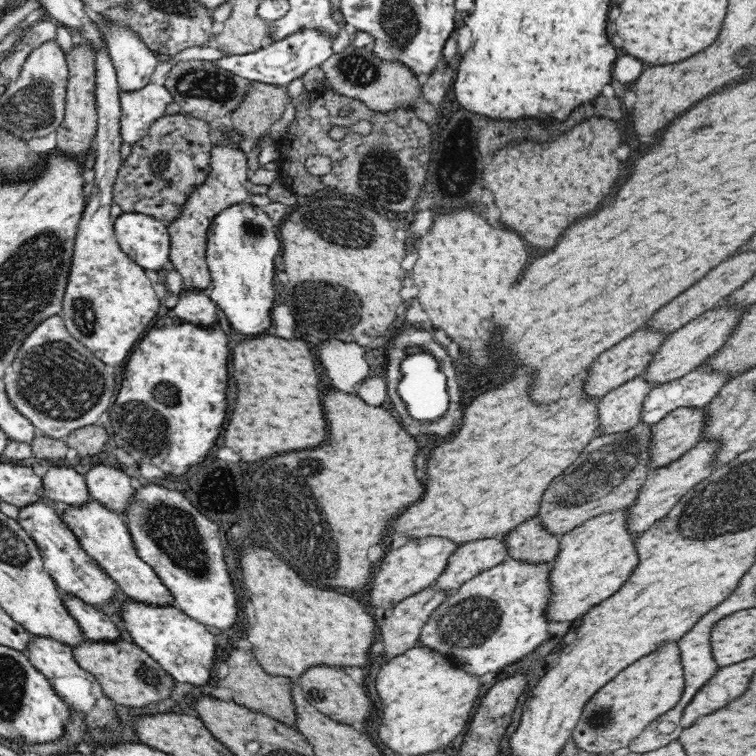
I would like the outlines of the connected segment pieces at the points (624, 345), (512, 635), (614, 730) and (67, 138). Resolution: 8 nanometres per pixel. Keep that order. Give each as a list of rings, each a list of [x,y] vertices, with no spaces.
[[[648,327],[646,330],[638,330],[638,332],[634,332],[632,336],[624,338],[624,340],[618,342],[612,350],[602,352],[600,358],[590,365],[588,378],[583,382],[581,392],[585,394],[585,396],[589,396],[589,398],[601,398],[611,390],[622,386],[625,382],[633,380],[639,375],[642,376],[655,350],[658,350],[658,347],[667,336],[668,334],[656,332]]]
[[[508,558],[453,590],[426,619],[417,645],[449,658],[475,676],[499,672],[551,638],[545,610],[551,599],[551,562],[532,564]]]
[[[670,642],[622,670],[618,678],[610,680],[602,690],[598,690],[598,694],[594,694],[592,700],[588,700],[571,735],[574,744],[580,750],[595,755],[629,748],[632,740],[635,740],[652,720],[674,708],[674,704],[682,696],[682,690],[684,678],[678,644]]]
[[[82,42],[80,46],[72,47],[66,55],[69,68],[69,79],[66,84],[65,116],[56,132],[55,151],[68,156],[86,154],[94,146],[97,131],[97,106],[96,106],[96,53],[89,42]]]

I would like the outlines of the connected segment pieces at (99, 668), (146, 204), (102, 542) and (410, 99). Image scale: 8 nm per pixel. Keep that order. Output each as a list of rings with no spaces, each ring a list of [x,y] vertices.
[[[84,639],[73,648],[73,655],[84,670],[96,677],[103,693],[114,703],[142,707],[160,702],[172,694],[173,678],[145,650],[127,641],[89,641]]]
[[[187,114],[164,115],[150,126],[146,136],[131,146],[131,153],[123,159],[113,186],[113,200],[121,206],[124,213],[137,212],[150,215],[159,221],[172,222],[180,213],[188,195],[194,187],[202,184],[210,172],[211,150],[214,144],[208,135],[210,126]]]
[[[90,498],[81,505],[70,505],[61,515],[60,519],[77,536],[86,554],[89,554],[94,562],[119,584],[119,588],[126,596],[152,605],[175,606],[174,597],[167,592],[158,575],[136,554],[130,531],[120,514],[106,508],[100,501]]]
[[[351,43],[342,52],[332,53],[320,66],[325,73],[327,85],[336,94],[360,100],[368,108],[385,113],[398,107],[412,106],[413,102],[421,96],[421,88],[414,71],[408,69],[400,61],[384,61],[372,50],[355,48]]]

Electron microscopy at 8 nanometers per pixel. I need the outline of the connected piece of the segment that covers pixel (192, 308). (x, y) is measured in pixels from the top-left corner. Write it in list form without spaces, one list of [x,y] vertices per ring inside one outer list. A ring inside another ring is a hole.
[[[200,289],[182,290],[176,306],[168,312],[169,317],[176,317],[186,323],[204,327],[218,327],[218,306]]]

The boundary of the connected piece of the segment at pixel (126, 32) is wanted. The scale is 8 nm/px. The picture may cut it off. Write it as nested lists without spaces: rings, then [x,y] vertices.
[[[102,13],[93,15],[94,21],[104,35],[111,61],[117,72],[120,91],[144,88],[150,82],[150,76],[159,64],[142,38],[126,25],[114,25],[110,19],[104,19]]]

